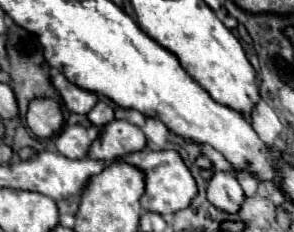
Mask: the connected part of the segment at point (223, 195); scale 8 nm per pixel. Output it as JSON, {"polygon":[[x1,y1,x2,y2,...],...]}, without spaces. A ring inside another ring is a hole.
{"polygon":[[215,171,207,183,207,197,227,213,237,213,243,201,243,189,233,171]]}

